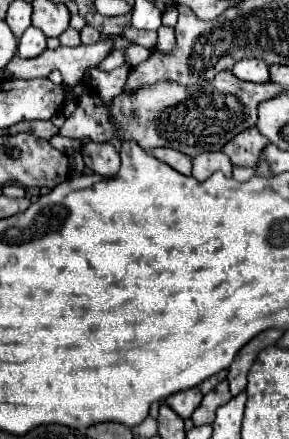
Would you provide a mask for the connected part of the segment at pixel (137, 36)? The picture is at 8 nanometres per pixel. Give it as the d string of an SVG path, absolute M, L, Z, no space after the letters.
M133 25L131 27L123 27L123 33L121 33L125 39L129 39L131 43L137 43L137 45L143 45L147 49L153 49L155 43L157 43L157 31L145 31L145 29L135 29Z

